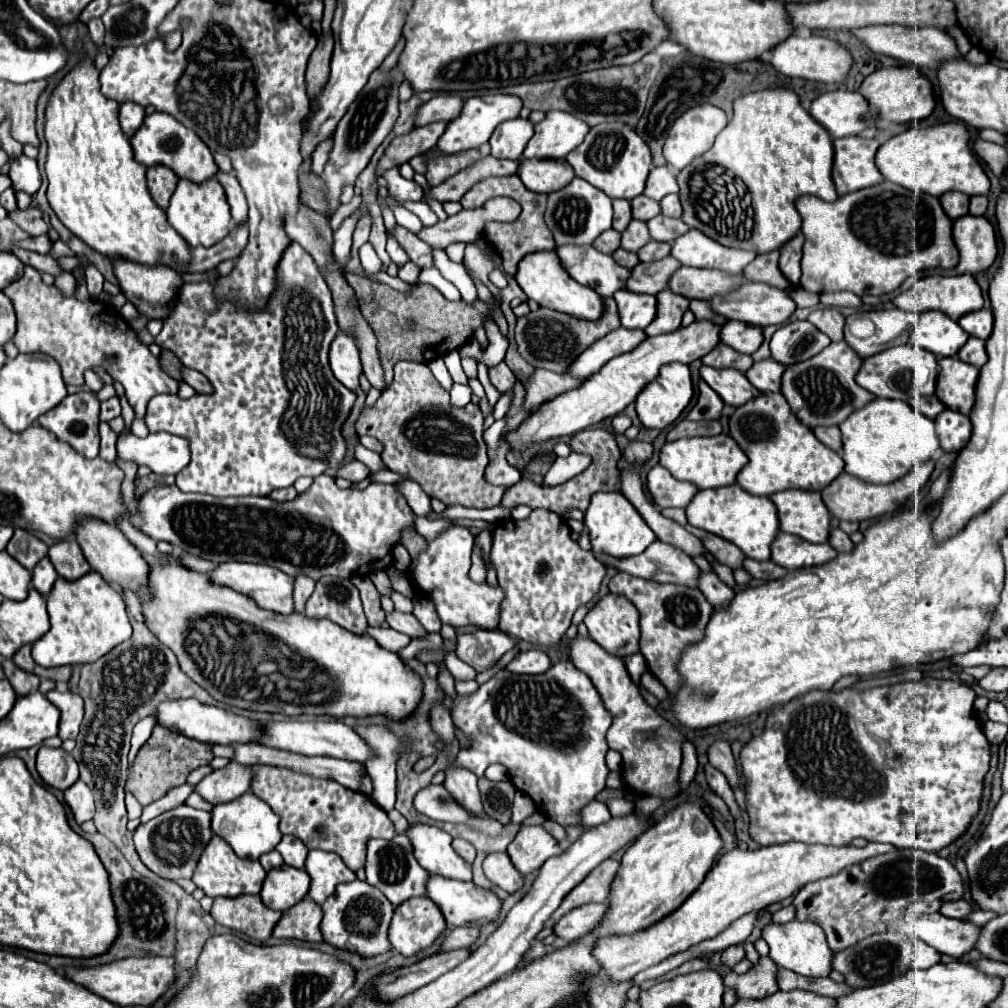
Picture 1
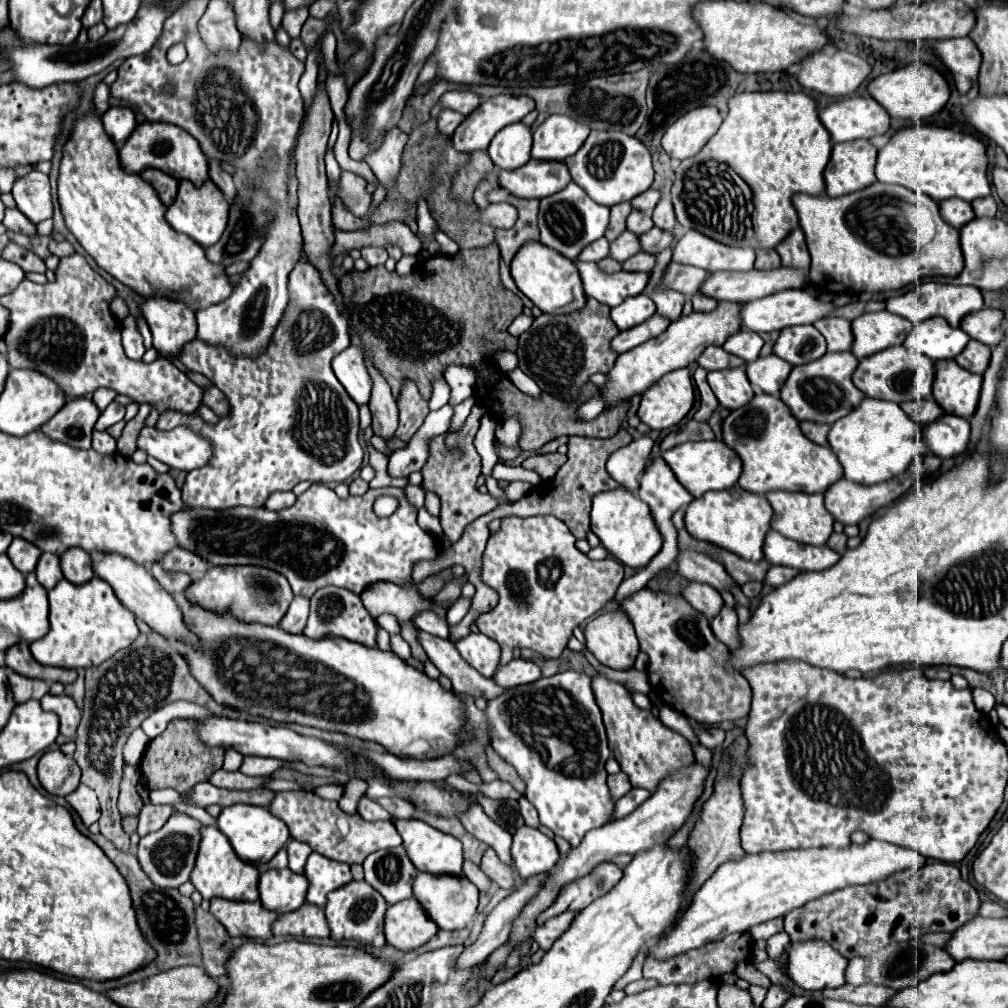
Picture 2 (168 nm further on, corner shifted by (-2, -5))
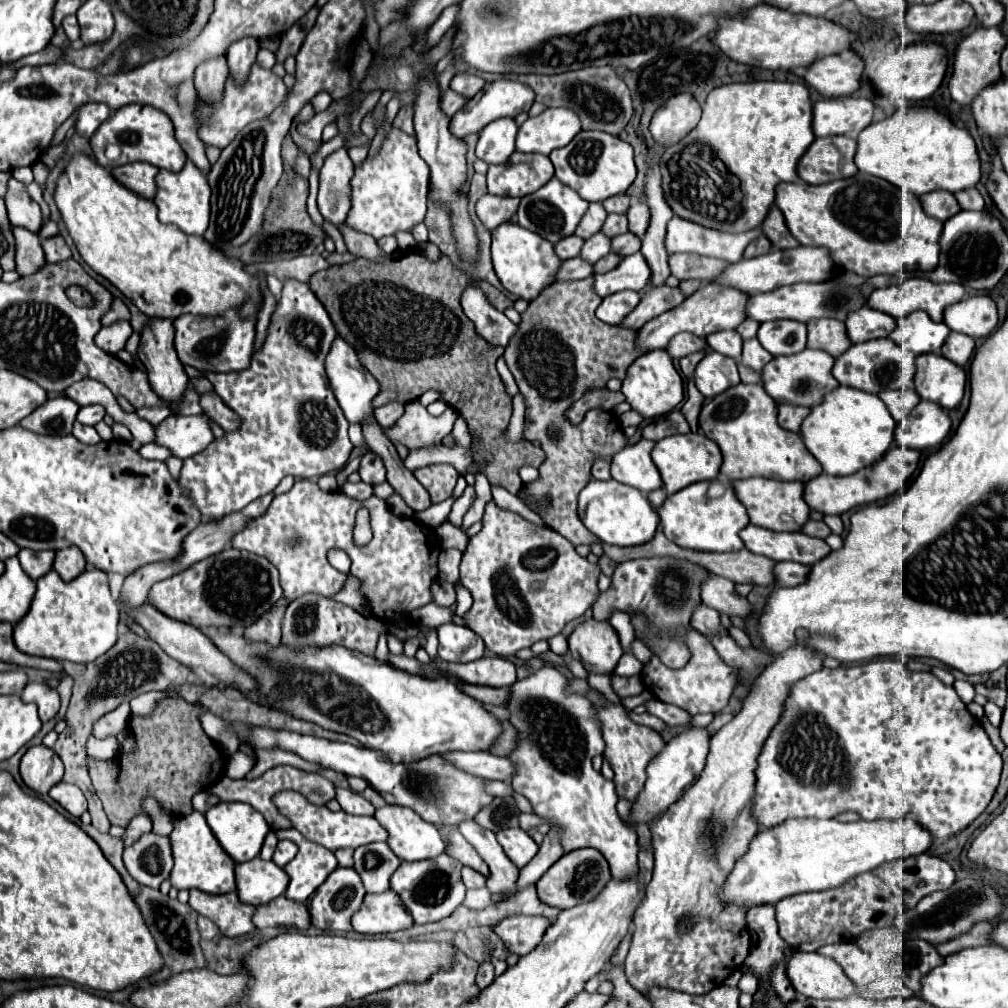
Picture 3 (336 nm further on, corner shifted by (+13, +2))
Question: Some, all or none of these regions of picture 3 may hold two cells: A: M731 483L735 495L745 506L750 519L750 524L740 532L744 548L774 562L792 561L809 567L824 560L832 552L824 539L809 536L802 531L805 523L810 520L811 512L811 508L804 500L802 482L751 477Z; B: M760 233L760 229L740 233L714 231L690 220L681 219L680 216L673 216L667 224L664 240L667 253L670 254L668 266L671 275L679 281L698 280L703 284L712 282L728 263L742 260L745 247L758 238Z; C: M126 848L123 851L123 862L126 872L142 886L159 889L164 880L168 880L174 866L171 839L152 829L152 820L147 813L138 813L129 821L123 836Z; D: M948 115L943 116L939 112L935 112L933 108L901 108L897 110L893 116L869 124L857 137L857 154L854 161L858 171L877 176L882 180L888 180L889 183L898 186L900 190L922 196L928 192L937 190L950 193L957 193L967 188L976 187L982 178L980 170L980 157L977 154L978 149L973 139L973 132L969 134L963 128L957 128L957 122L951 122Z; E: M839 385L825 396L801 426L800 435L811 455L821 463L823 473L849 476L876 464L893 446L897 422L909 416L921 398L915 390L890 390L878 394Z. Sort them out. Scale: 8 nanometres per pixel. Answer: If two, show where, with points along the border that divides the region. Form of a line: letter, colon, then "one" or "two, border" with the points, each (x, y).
A: two, border (750, 523), (752, 522), (774, 531), (801, 531)
B: two, border (670, 255), (685, 252), (707, 255), (728, 262)
C: two, border (152, 829), (142, 833), (126, 847)
D: one
E: two, border (879, 396), (888, 409), (896, 422)

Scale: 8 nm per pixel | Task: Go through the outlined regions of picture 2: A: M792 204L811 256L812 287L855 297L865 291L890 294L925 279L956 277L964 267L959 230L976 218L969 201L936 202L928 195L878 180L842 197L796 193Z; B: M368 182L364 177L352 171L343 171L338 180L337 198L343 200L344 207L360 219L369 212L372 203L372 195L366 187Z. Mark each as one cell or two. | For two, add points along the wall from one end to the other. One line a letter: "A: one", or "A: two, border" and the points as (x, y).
A: two, border (939, 202), (939, 214), (952, 226), (959, 229)
B: one

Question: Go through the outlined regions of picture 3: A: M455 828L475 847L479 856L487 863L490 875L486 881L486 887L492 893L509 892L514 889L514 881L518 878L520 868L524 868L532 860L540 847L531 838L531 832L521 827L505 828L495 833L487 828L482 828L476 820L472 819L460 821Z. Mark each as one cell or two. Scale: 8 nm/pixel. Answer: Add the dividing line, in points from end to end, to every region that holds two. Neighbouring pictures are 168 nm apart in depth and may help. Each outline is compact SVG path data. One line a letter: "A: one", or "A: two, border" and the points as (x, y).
A: two, border (496, 833), (496, 840), (502, 847), (504, 854), (519, 868)

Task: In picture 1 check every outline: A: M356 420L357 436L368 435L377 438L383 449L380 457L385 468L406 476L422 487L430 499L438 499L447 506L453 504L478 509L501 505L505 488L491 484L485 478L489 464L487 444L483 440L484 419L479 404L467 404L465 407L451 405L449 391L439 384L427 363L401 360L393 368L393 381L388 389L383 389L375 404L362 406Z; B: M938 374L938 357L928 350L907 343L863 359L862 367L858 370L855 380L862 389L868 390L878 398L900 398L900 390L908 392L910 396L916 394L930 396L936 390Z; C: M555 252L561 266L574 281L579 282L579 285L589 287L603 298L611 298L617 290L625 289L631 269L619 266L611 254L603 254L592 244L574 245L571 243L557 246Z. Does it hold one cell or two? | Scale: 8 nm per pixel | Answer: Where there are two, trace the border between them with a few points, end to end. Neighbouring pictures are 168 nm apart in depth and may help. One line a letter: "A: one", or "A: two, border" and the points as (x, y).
A: one
B: one
C: one

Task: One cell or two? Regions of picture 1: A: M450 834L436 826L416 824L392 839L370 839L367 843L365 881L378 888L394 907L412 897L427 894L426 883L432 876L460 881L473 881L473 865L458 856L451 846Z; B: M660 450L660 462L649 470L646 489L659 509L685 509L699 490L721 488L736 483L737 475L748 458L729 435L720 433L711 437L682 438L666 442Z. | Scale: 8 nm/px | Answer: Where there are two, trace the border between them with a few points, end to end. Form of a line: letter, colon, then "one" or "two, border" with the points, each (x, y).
A: two, border (405, 832), (410, 840), (413, 856), (431, 876)
B: two, border (659, 463), (677, 479), (689, 481), (699, 489)

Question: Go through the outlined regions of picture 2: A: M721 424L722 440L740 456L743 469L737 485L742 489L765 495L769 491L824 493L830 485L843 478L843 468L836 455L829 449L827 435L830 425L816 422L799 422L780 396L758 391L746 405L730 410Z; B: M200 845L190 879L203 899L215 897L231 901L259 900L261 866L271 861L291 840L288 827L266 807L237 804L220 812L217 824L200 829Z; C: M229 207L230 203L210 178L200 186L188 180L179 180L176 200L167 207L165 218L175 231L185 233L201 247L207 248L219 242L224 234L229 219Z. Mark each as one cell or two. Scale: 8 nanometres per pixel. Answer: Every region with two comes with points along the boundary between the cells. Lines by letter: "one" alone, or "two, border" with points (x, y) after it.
A: two, border (799, 422), (799, 428), (808, 438), (813, 442), (827, 446)
B: two, border (217, 824), (217, 828), (227, 838), (233, 851), (244, 861), (254, 864), (259, 869)
C: one

